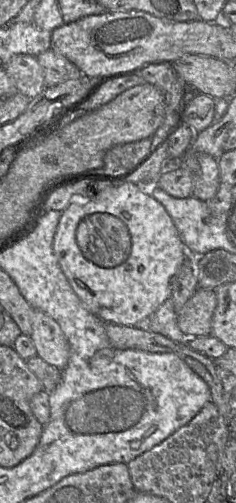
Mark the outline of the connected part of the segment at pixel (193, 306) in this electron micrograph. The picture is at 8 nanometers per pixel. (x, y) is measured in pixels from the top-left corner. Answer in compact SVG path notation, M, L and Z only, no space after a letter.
M198 288L177 315L177 324L188 341L196 337L210 336L212 318L217 306L213 290Z

